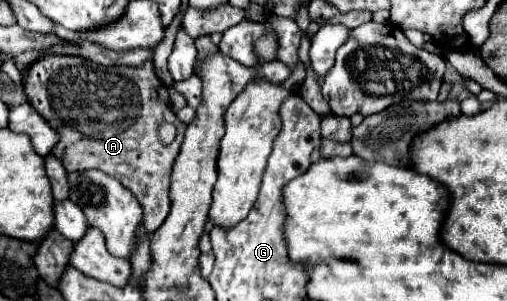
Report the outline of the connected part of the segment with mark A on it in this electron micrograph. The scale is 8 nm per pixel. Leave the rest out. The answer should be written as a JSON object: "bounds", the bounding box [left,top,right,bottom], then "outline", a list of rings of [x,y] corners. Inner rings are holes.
{"bounds":[23,53,185,233],"outline":[[[47,53],[41,59],[33,61],[23,73],[23,91],[27,95],[29,105],[47,119],[47,123],[59,133],[59,143],[53,147],[53,155],[65,163],[67,171],[85,171],[85,169],[101,169],[111,177],[117,177],[141,203],[145,209],[145,229],[155,233],[171,211],[171,169],[173,155],[177,159],[179,147],[183,141],[185,125],[175,117],[169,107],[169,97],[165,93],[165,101],[161,99],[159,107],[159,87],[163,83],[155,77],[153,61],[141,67],[105,67],[75,55],[53,55]],[[161,123],[173,123],[177,127],[177,137],[171,145],[163,145],[159,139]]]}

